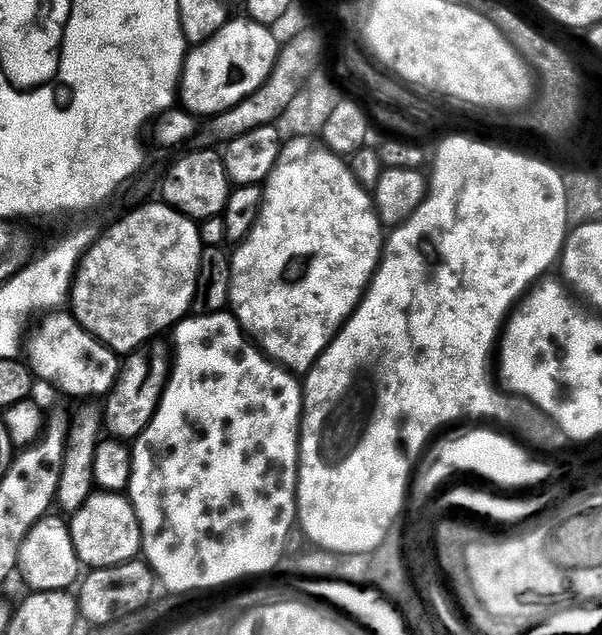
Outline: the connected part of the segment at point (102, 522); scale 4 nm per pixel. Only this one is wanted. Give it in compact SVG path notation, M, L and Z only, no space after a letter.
M95 491L86 499L83 507L72 514L68 524L82 566L89 569L115 567L128 561L136 561L142 556L139 519L128 496Z

